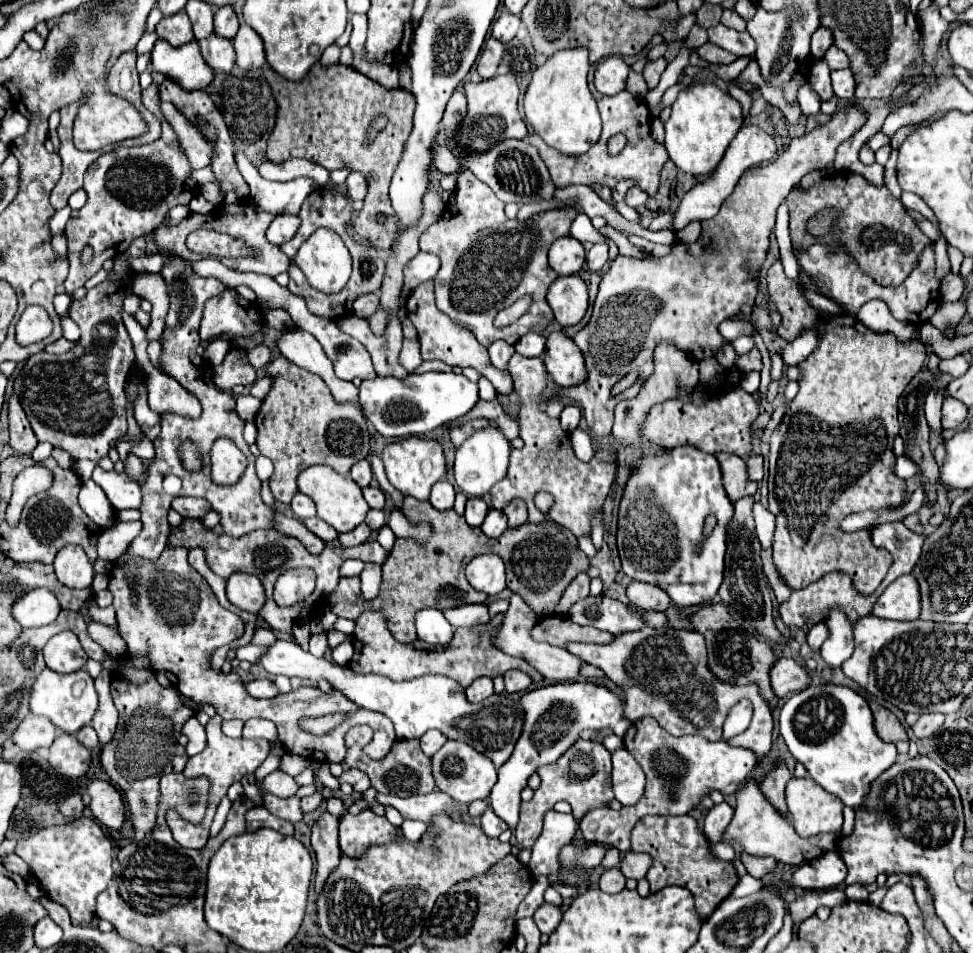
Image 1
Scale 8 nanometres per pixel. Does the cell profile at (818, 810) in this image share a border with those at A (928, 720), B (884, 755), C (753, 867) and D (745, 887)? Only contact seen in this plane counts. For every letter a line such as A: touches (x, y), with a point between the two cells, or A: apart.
A: apart
B: touches (827, 790)
C: apart
D: apart

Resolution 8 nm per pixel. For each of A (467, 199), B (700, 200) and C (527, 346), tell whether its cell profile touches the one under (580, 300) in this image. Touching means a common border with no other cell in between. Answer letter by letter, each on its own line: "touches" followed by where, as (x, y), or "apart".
A: touches (547, 301)
B: apart
C: apart

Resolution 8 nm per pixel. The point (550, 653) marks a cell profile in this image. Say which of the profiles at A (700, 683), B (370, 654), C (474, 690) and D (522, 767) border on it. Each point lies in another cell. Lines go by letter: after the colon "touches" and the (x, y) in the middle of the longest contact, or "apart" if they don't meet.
A: touches (574, 655)
B: touches (514, 656)
C: apart
D: touches (568, 680)

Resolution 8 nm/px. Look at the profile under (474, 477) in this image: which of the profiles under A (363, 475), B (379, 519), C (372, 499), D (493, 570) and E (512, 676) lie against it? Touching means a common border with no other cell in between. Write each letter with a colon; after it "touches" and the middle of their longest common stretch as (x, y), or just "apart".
A: apart
B: apart
C: apart
D: apart
E: apart

